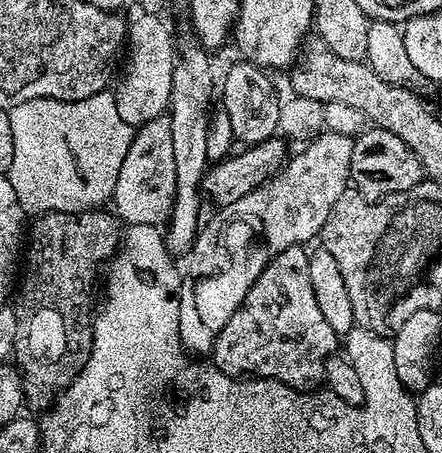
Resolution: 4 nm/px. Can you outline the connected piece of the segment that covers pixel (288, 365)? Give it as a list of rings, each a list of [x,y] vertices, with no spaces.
[[[303,245],[286,247],[273,254],[246,292],[240,306],[218,331],[210,353],[211,365],[219,368],[223,374],[273,378],[297,388],[315,387],[312,385],[323,376],[328,357],[338,350],[338,336],[334,328],[326,324],[318,309],[318,300],[314,300],[314,288],[310,288],[308,256],[309,251]]]

